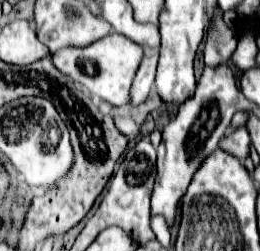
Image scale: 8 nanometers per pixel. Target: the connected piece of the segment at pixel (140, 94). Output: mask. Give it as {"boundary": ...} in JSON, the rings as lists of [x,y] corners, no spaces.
{"boundary":[[[151,51],[149,55],[143,57],[143,61],[139,65],[139,71],[135,73],[135,79],[133,79],[133,85],[131,85],[129,105],[141,105],[147,99],[147,95],[149,95],[153,83],[155,83],[157,59],[159,59],[157,51]]]}

